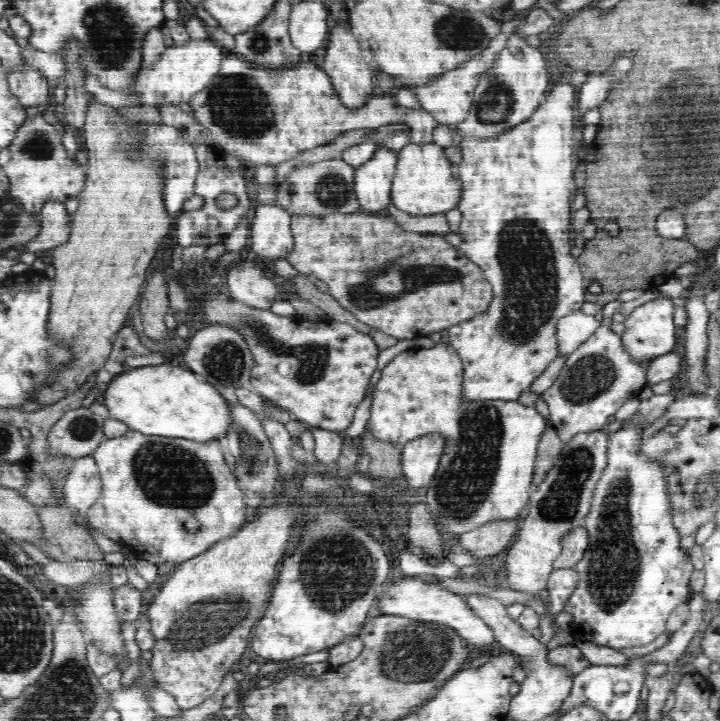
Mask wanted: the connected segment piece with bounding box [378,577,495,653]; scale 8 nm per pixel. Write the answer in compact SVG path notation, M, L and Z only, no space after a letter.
M402 578L400 582L394 582L386 594L380 598L380 612L389 615L398 615L422 620L431 623L442 623L444 626L459 632L461 638L473 651L479 653L495 643L494 631L488 626L467 604L467 596L453 594L446 588L440 588L437 584L428 584L417 578Z

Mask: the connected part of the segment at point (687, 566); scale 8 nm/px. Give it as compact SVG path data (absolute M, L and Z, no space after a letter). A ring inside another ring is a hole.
M620 428L607 440L607 465L596 483L591 505L583 527L589 536L589 545L574 568L579 582L562 611L573 616L570 629L575 639L619 649L641 647L653 642L666 632L670 612L689 602L690 577L694 566L688 552L682 548L680 533L672 523L672 505L668 497L668 481L662 473L662 463L646 457L640 451L642 428Z

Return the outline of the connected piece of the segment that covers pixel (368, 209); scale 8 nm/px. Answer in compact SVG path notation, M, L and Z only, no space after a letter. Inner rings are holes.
M378 147L371 160L355 170L355 193L361 212L381 214L391 206L391 188L397 153Z

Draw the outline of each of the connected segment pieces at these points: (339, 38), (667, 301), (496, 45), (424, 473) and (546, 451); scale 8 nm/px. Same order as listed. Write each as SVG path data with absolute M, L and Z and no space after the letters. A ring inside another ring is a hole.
M336 26L332 32L329 32L326 40L326 60L320 66L328 73L329 80L332 81L332 87L340 95L340 102L350 111L360 110L373 97L374 82L372 82L372 73L375 72L366 56L362 56L360 43L356 36L344 26Z
M664 294L663 298L648 301L625 314L625 331L621 335L621 344L633 360L649 366L653 360L676 348L676 325L673 321L675 307L672 298Z
M512 18L509 21L502 22L500 34L491 41L487 49L483 50L480 58L472 59L456 70L441 74L440 78L435 79L436 82L413 86L412 90L414 90L418 103L422 105L422 109L426 110L439 125L458 125L460 122L464 122L470 108L472 108L475 88L478 86L480 74L490 68L492 62L496 62L496 58L498 58L496 54L506 46L508 37L515 32L518 25L519 18Z
M426 433L404 444L402 471L408 485L422 488L433 480L445 446L446 439L440 433Z
M548 426L542 433L535 460L535 470L532 487L543 481L545 474L552 468L553 462L558 458L564 441L560 439L556 429Z

